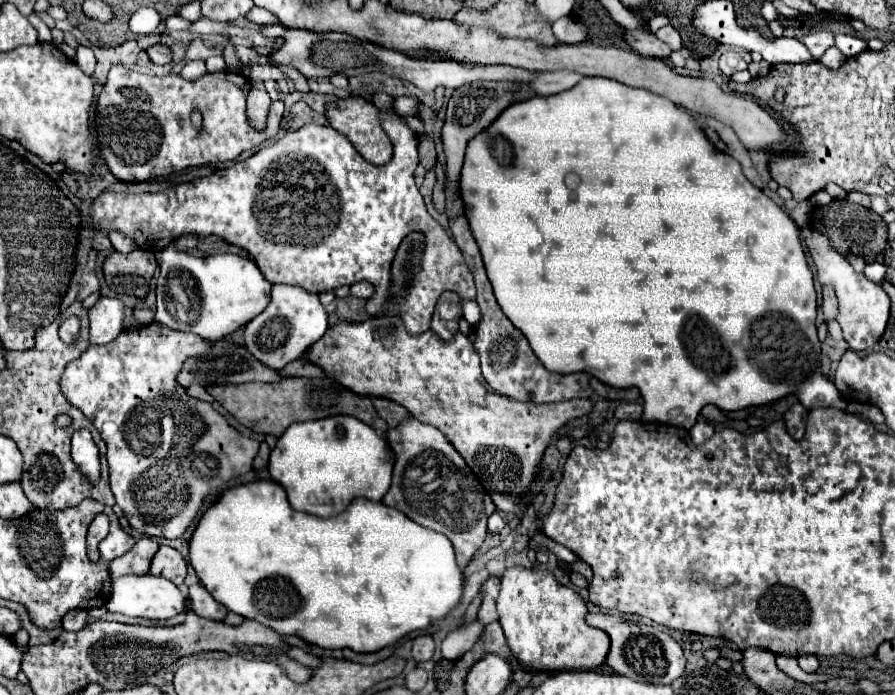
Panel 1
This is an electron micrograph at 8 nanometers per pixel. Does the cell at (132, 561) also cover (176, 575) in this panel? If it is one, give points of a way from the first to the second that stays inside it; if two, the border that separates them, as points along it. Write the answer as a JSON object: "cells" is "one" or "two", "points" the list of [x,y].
{"cells":"two","points":[[149,572],[152,557],[156,554],[159,544]]}

